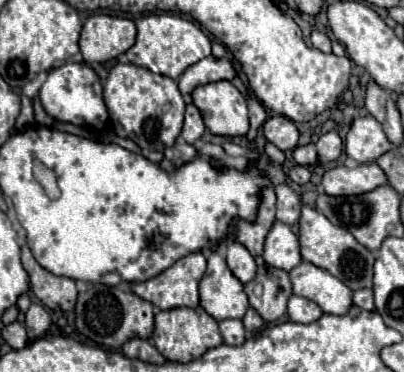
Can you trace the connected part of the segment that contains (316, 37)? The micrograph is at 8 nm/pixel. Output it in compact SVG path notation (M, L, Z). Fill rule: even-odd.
M313 30L310 39L315 48L327 54L332 53L332 42L325 33Z

